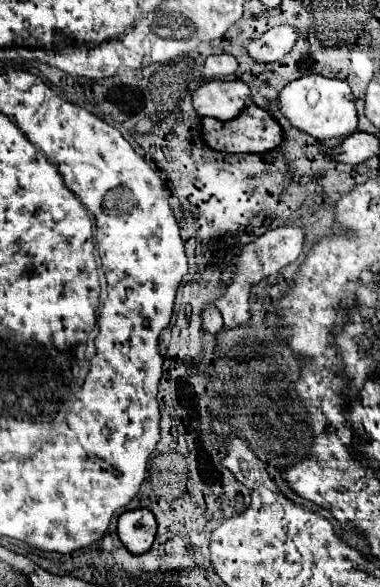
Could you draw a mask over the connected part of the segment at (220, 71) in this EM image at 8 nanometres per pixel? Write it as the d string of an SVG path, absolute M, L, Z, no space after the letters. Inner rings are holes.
M229 54L209 56L203 64L203 76L205 78L227 78L235 70L237 70L237 60Z

